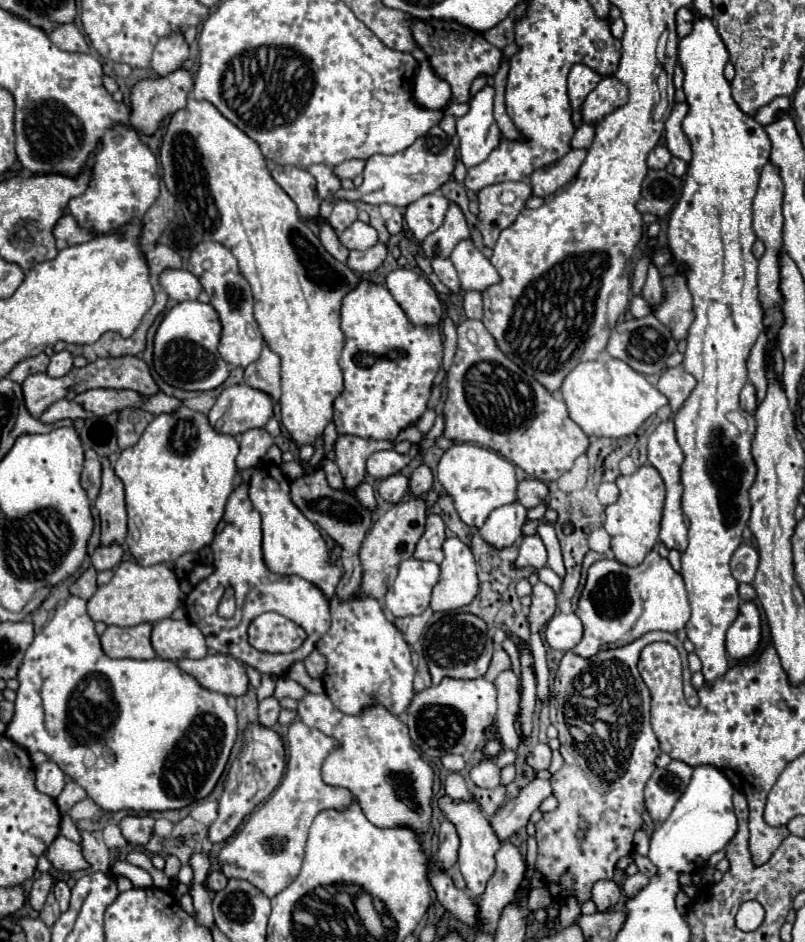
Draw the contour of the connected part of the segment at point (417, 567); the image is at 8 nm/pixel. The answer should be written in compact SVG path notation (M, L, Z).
M406 559L400 563L398 577L386 593L384 603L394 617L420 615L430 605L432 587L438 583L440 567L432 561Z

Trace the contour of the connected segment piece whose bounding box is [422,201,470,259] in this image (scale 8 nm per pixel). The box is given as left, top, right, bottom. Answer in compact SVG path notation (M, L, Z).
M450 201L450 207L446 211L444 223L424 239L422 249L426 253L428 259L432 259L434 255L442 255L448 257L452 253L452 247L460 241L460 239L468 239L470 237L470 229L466 225L466 217L460 211L460 207Z

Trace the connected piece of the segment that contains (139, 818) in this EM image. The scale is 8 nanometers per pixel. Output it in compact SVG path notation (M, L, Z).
M126 815L120 821L122 835L132 845L146 845L148 839L152 837L152 827L154 827L154 819L150 815Z

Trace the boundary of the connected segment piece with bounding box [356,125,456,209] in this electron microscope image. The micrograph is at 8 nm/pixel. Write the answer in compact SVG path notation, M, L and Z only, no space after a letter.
M436 125L428 131L428 135L418 137L414 145L396 155L372 155L366 161L364 183L356 189L356 199L372 205L390 203L394 207L406 209L416 199L440 189L452 177L454 165L456 149L446 137L446 133Z

